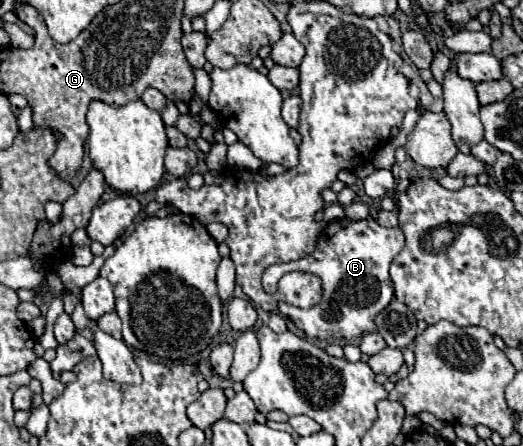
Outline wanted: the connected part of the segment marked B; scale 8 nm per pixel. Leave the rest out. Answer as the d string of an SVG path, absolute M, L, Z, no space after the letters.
M348 218L334 220L324 228L316 244L316 250L308 254L308 258L276 264L264 270L262 288L268 294L274 294L278 280L286 272L294 270L304 270L320 276L324 282L324 298L320 304L316 304L312 310L296 310L296 306L288 306L288 302L278 300L280 314L288 316L296 324L296 328L300 328L308 338L358 340L360 336L364 336L364 332L376 330L374 324L376 314L382 312L394 296L388 268L392 258L402 248L404 248L404 234L400 228L384 228L372 218L356 222Z

